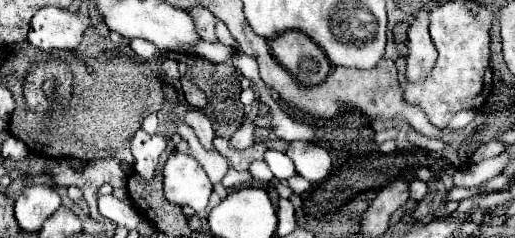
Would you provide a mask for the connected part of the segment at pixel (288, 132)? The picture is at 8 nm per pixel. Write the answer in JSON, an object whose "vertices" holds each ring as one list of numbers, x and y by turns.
{"vertices":[[271,103,271,113,273,113,273,119,271,119,271,133,279,139,285,139,289,143,293,141,311,141,315,143,315,131,309,129,307,123,301,123,301,121,293,121,289,115,285,115,283,111,279,111,275,107,275,103]]}

